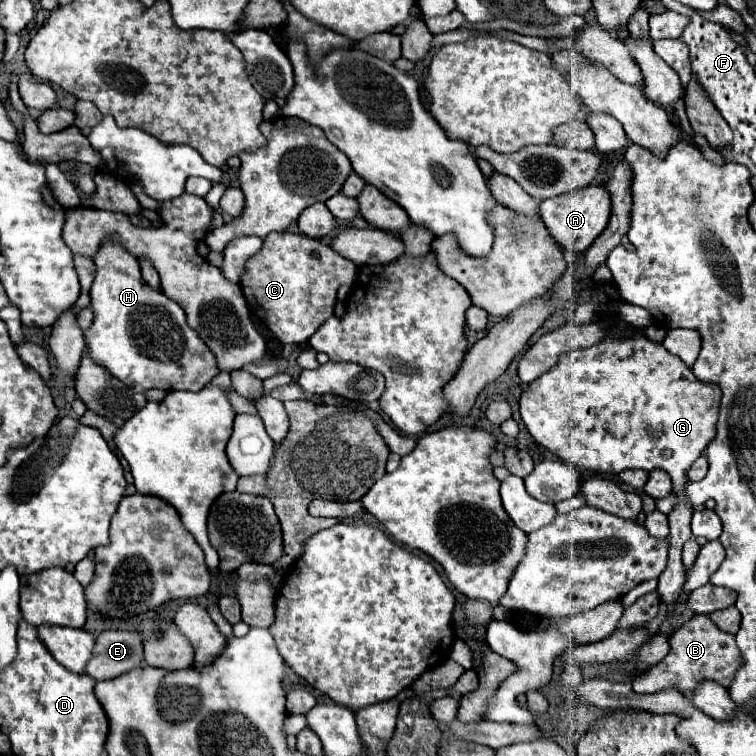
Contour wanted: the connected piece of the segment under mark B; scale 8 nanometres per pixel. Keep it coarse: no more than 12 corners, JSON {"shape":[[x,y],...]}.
{"shape":[[708,615],[668,641],[664,661],[632,681],[636,693],[700,681],[728,689],[740,649]]}

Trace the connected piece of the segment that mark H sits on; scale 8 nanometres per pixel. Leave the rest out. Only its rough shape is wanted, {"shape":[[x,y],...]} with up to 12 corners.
{"shape":[[108,241],[88,355],[136,393],[216,375],[178,303]]}

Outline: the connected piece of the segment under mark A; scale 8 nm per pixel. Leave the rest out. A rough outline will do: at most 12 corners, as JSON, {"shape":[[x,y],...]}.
{"shape":[[604,183],[540,203],[540,217],[564,249],[586,251],[606,229]]}

